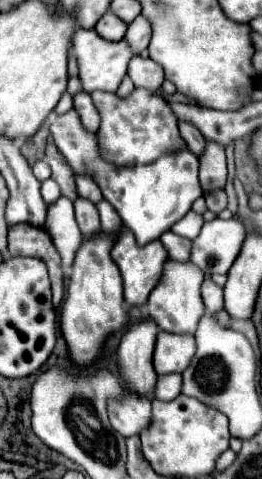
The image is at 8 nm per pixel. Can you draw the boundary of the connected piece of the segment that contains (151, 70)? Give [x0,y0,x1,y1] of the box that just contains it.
[128,55,164,93]

